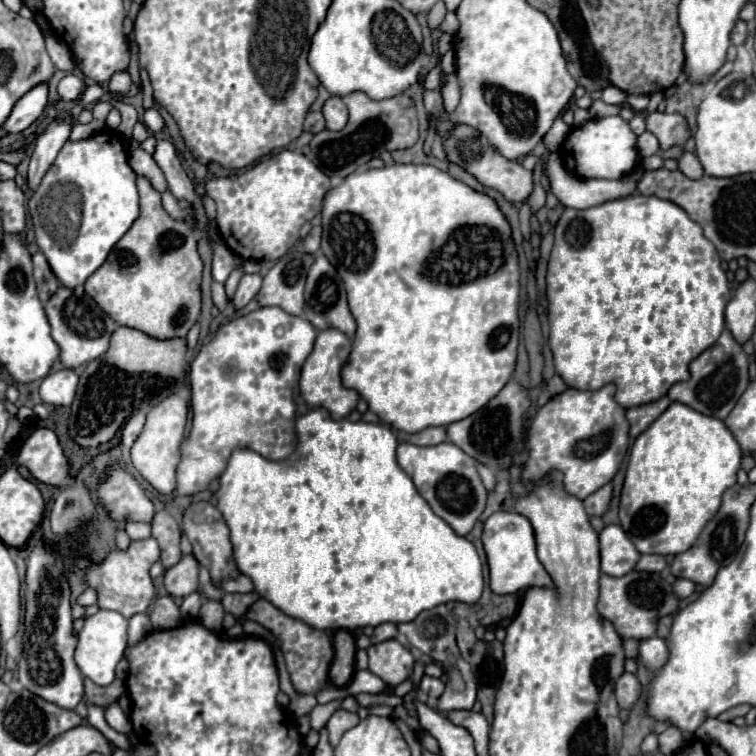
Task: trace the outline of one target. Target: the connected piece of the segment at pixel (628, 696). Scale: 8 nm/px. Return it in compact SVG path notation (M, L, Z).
M626 672L616 682L616 700L618 700L620 708L624 708L624 710L630 710L636 704L636 700L640 698L640 692L642 692L642 686L634 674Z

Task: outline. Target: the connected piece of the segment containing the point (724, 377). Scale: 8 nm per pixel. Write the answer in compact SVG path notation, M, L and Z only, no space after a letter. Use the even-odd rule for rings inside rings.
M724 330L714 346L710 346L706 352L702 352L698 358L690 362L690 380L674 384L668 392L668 398L674 402L682 402L706 416L724 420L732 412L742 392L746 390L748 382L750 382L748 380L748 356L744 354L742 344L734 340L730 330ZM712 352L726 352L726 354L722 358L716 358Z

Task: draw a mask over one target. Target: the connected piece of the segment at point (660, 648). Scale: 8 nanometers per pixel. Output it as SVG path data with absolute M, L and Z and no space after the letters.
M652 636L648 640L640 642L640 654L638 660L650 670L650 672L658 672L662 668L662 664L666 664L668 660L668 646L666 640Z

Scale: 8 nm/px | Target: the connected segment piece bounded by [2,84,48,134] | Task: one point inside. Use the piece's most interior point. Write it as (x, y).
(30, 106)

